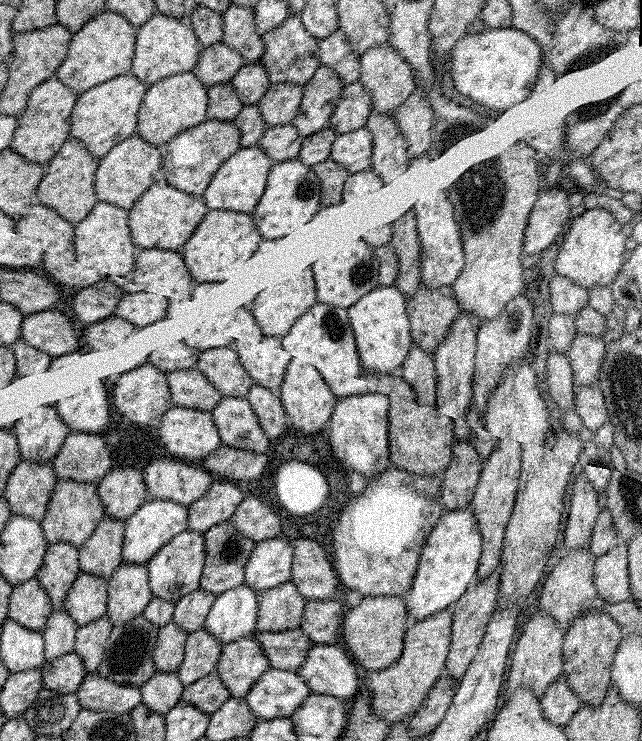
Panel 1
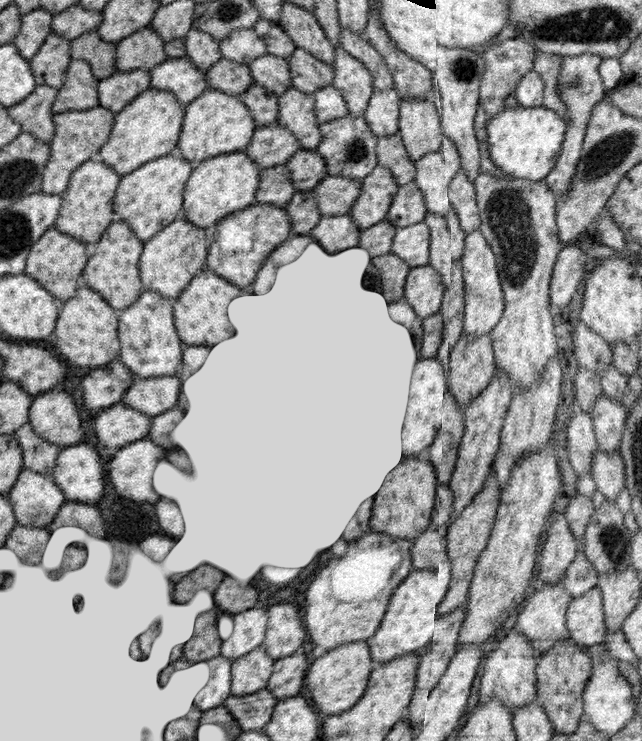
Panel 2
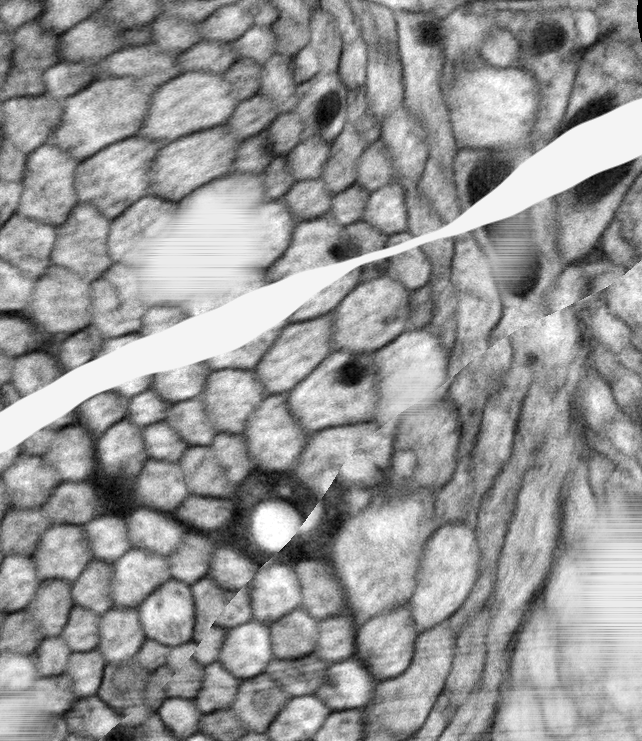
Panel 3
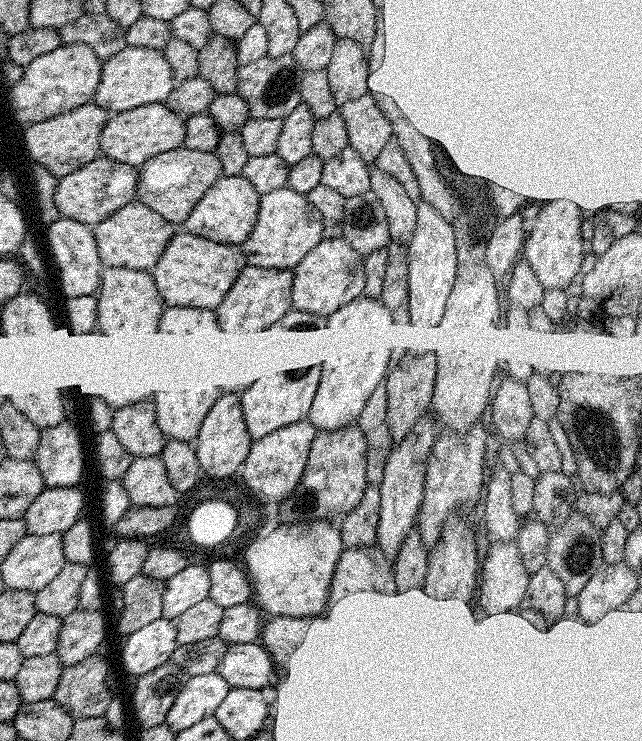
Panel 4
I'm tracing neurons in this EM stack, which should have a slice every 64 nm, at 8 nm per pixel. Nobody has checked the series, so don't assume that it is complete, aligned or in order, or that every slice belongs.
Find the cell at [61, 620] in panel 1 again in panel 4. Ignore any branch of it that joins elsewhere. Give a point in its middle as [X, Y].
[3, 663]

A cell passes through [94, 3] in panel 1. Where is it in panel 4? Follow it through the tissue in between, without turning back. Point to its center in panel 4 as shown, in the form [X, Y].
[25, 47]

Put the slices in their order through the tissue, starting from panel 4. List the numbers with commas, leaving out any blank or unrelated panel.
4, 3, 2, 1

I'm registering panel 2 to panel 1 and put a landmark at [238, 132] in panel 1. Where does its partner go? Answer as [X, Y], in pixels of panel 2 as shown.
[295, 216]

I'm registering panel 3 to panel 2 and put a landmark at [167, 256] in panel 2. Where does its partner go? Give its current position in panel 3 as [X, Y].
[139, 228]

